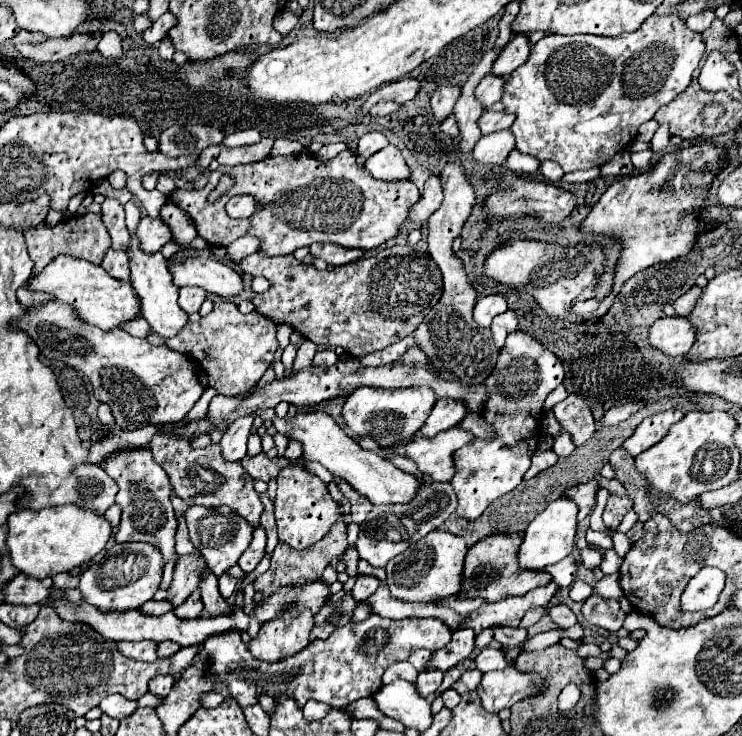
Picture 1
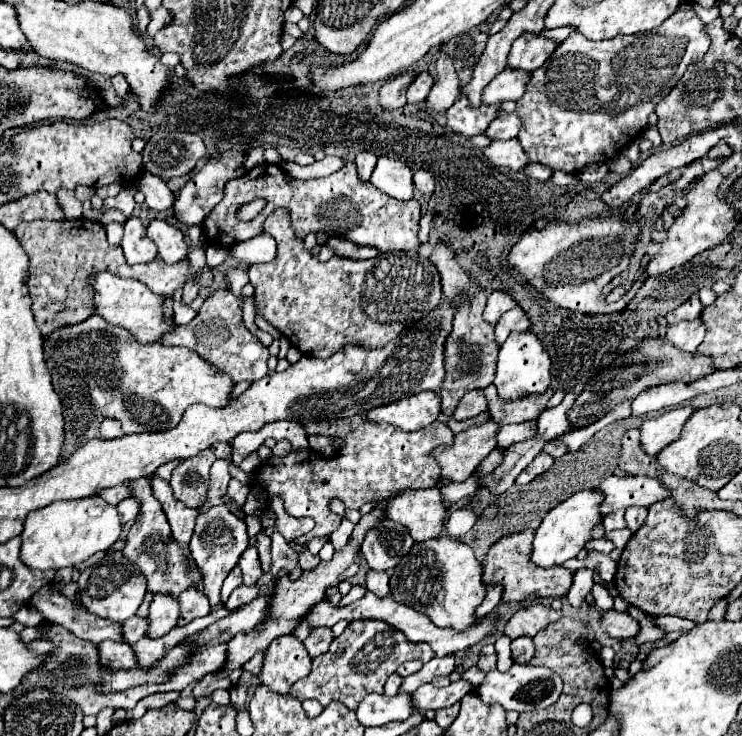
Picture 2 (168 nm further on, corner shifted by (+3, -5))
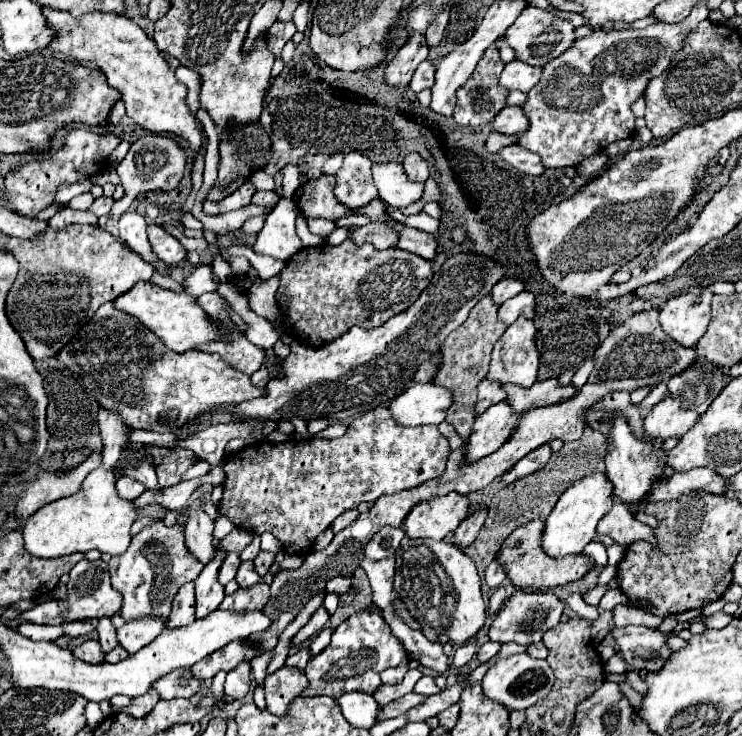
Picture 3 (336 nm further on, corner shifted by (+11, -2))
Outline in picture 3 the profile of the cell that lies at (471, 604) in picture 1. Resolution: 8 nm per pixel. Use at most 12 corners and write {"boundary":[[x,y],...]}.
{"boundary":[[497,560],[487,566],[485,582],[497,588],[505,578],[503,566]]}

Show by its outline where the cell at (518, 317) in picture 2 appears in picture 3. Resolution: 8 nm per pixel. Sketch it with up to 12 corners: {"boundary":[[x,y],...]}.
{"boundary":[[529,290],[503,302],[501,320],[507,326],[519,316],[535,316],[535,296]]}

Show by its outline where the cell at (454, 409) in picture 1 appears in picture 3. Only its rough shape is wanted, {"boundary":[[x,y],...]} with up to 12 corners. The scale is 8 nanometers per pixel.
{"boundary":[[485,378],[479,384],[477,414],[505,400],[503,384]]}

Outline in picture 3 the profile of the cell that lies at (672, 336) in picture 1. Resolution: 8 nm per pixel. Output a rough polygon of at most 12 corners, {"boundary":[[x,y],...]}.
{"boundary":[[695,286],[659,306],[663,330],[691,348],[705,334],[713,292]]}

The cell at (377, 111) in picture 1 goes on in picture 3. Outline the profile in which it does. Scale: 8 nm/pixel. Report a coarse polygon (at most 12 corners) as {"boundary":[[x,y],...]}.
{"boundary":[[411,34],[385,66],[391,86],[407,88],[427,60],[423,34]]}

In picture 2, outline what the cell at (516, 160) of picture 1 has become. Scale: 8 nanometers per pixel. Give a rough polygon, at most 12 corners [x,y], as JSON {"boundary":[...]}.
{"boundary":[[527,163],[523,173],[547,181],[551,177],[551,169],[541,163]]}

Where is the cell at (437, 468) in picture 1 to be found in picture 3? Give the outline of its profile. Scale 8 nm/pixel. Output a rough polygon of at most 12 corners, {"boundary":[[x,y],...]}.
{"boundary":[[505,400],[477,416],[469,462],[499,450],[523,412]]}

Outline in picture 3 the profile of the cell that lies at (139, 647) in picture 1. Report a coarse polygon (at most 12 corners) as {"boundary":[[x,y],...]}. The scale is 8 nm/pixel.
{"boundary":[[85,640],[73,650],[87,664],[105,660],[97,640]]}

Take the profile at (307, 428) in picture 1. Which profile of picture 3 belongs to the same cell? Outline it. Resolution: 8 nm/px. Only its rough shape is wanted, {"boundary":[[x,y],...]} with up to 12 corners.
{"boundary":[[469,498],[421,502],[403,522],[409,538],[443,540],[469,516]]}

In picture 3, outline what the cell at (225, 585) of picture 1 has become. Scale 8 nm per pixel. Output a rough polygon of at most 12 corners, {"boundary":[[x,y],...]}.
{"boundary":[[239,554],[223,558],[219,568],[219,582],[225,586],[239,570]]}

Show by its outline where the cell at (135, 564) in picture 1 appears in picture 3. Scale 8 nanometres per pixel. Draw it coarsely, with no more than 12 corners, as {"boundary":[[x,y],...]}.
{"boundary":[[81,560],[69,572],[63,600],[18,616],[63,624],[113,616],[121,594],[103,560]]}

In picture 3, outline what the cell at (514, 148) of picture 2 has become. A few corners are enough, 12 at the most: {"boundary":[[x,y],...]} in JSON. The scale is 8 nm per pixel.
{"boundary":[[519,144],[507,146],[501,158],[523,174],[541,176],[541,158]]}

